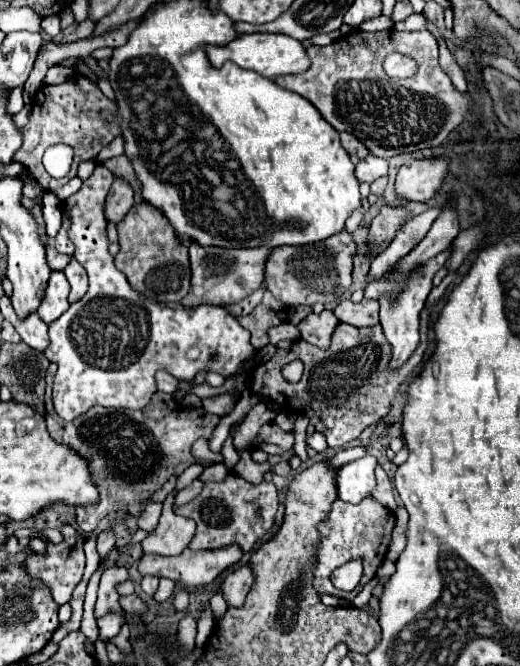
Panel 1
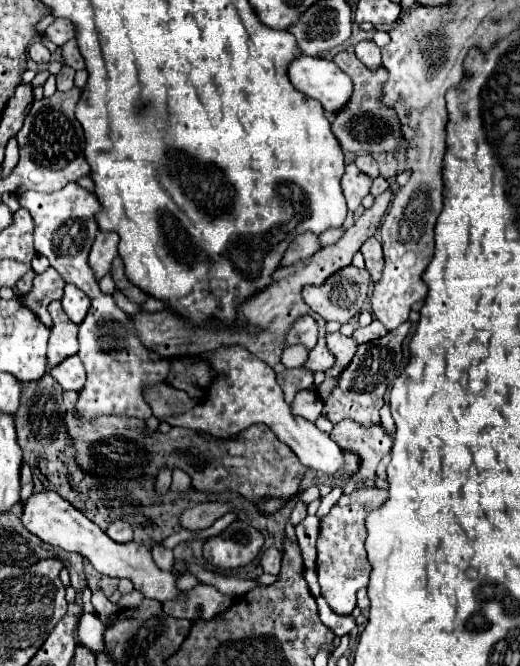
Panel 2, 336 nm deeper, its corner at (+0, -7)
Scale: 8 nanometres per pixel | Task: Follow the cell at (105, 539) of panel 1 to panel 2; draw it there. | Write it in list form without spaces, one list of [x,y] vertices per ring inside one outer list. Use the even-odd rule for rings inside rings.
[[[123,520],[113,522],[105,532],[107,532],[107,536],[109,536],[111,540],[117,540],[117,542],[129,542],[129,540],[133,540],[133,530],[131,530],[131,526],[129,526],[127,522],[123,522]]]

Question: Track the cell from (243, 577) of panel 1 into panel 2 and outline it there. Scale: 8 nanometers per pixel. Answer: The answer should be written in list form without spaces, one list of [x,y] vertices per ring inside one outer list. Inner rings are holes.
[[[267,548],[259,560],[259,566],[263,568],[265,574],[279,574],[279,560],[281,560],[281,550],[277,548]]]

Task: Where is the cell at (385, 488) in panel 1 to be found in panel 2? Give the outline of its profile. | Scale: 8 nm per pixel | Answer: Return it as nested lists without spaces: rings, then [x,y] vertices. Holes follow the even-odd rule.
[[[333,486],[333,490],[331,490],[327,496],[323,496],[323,498],[321,498],[321,506],[319,506],[319,510],[317,510],[317,516],[319,516],[319,518],[323,518],[323,516],[331,510],[331,506],[341,498],[341,494],[343,494],[343,488]]]

